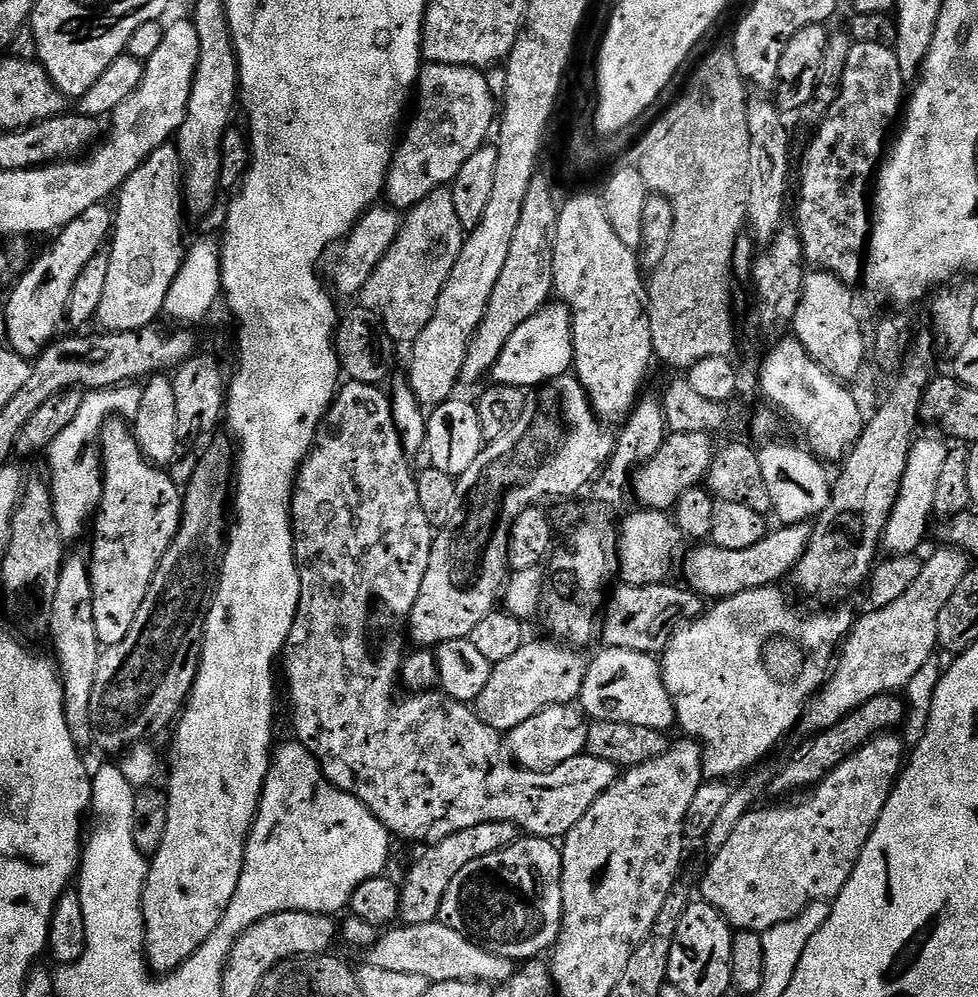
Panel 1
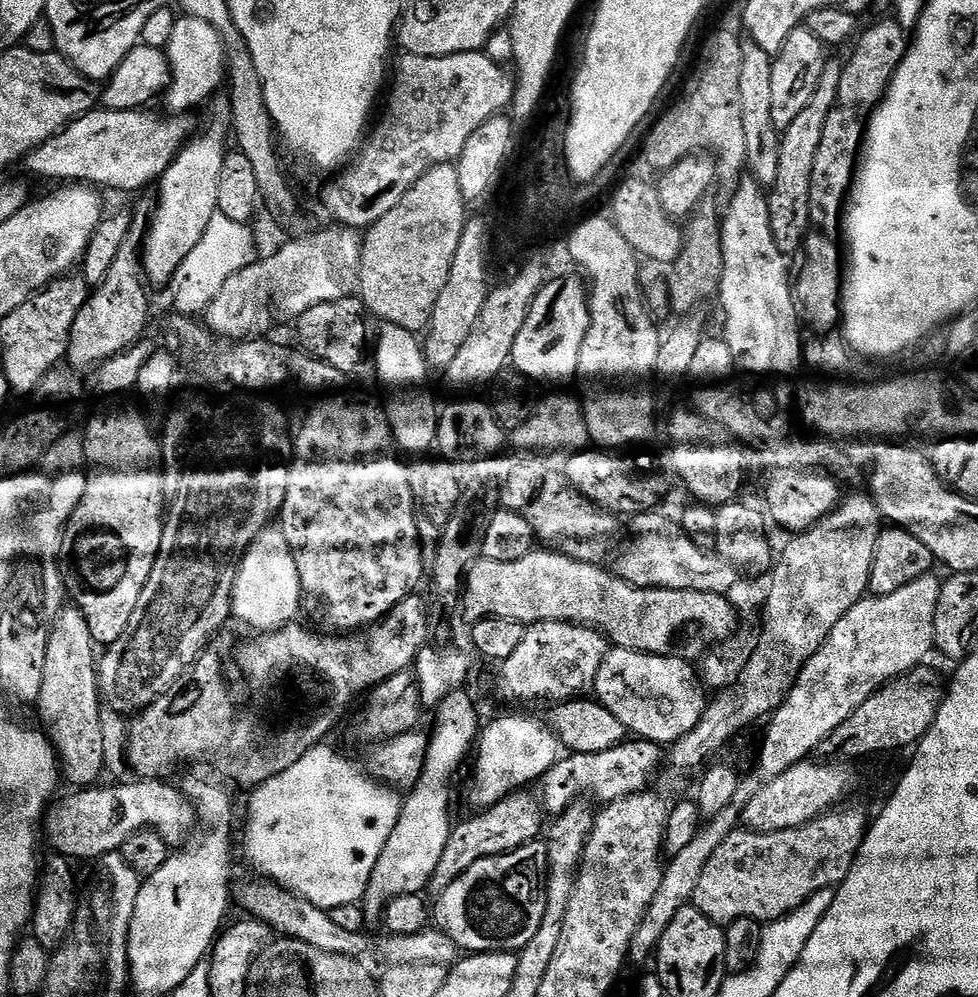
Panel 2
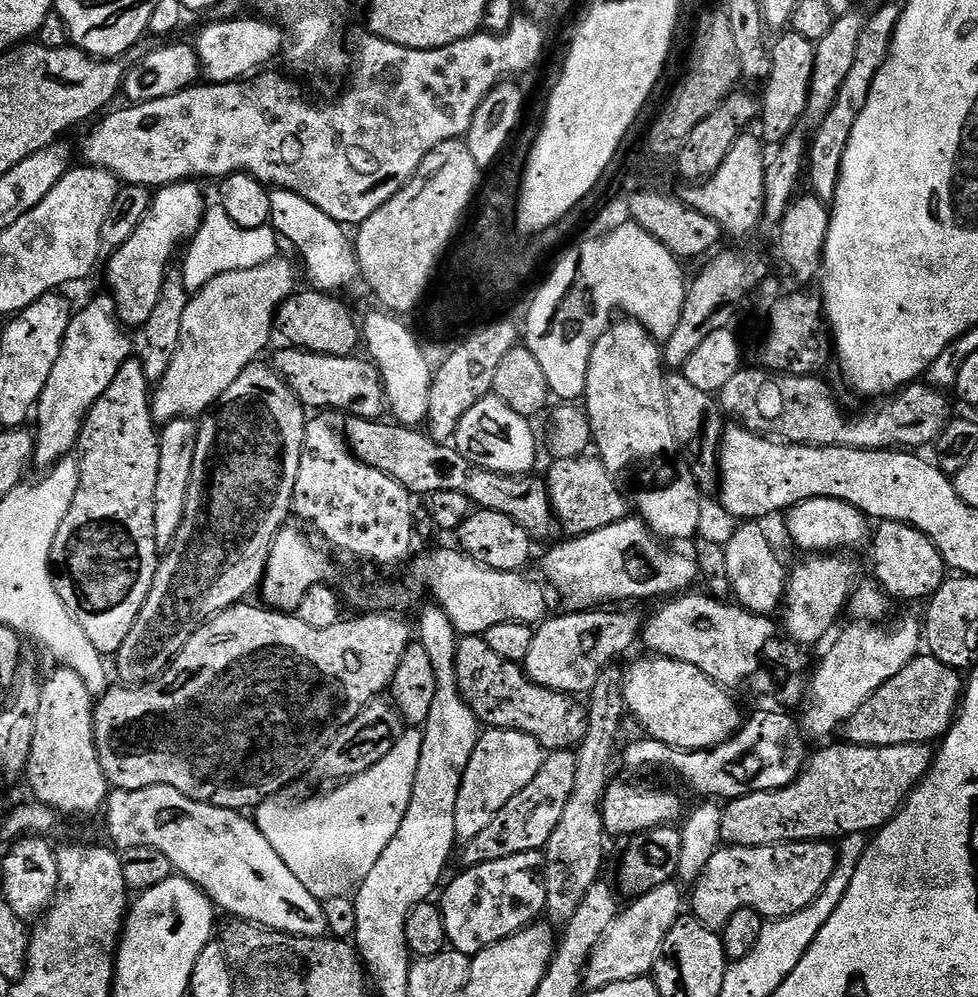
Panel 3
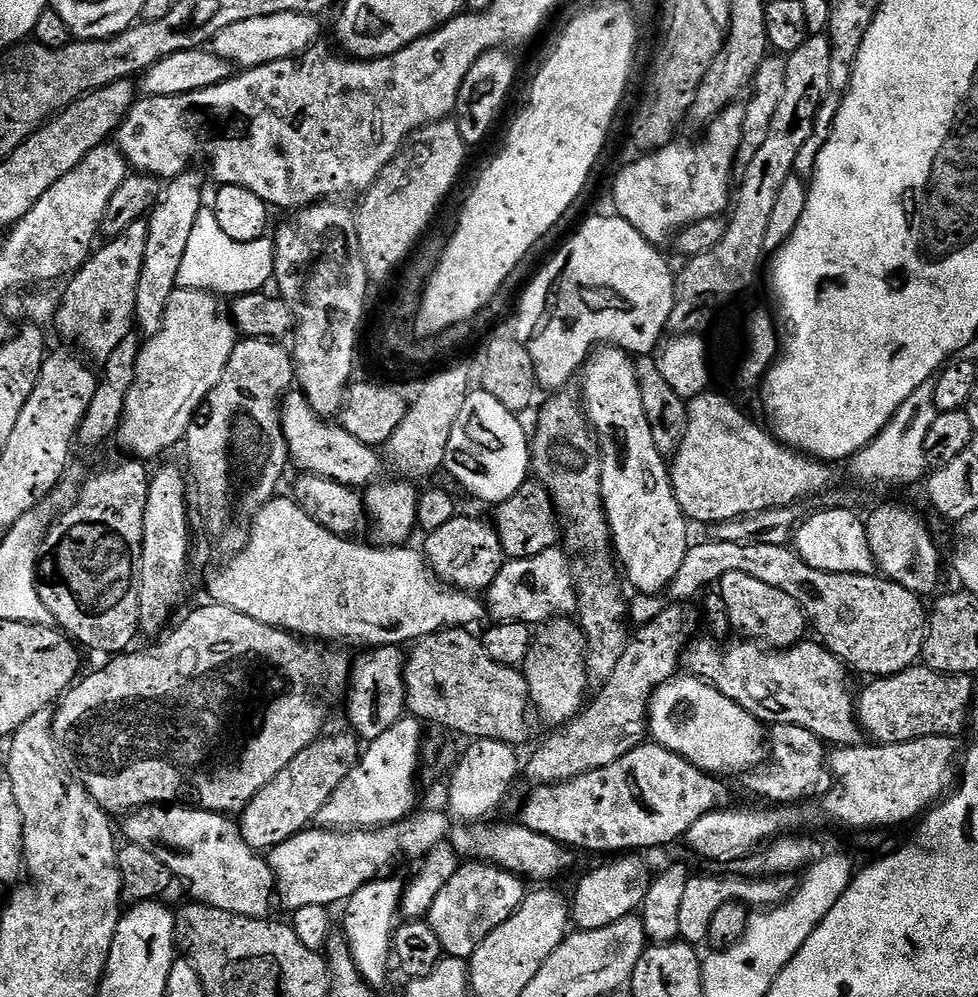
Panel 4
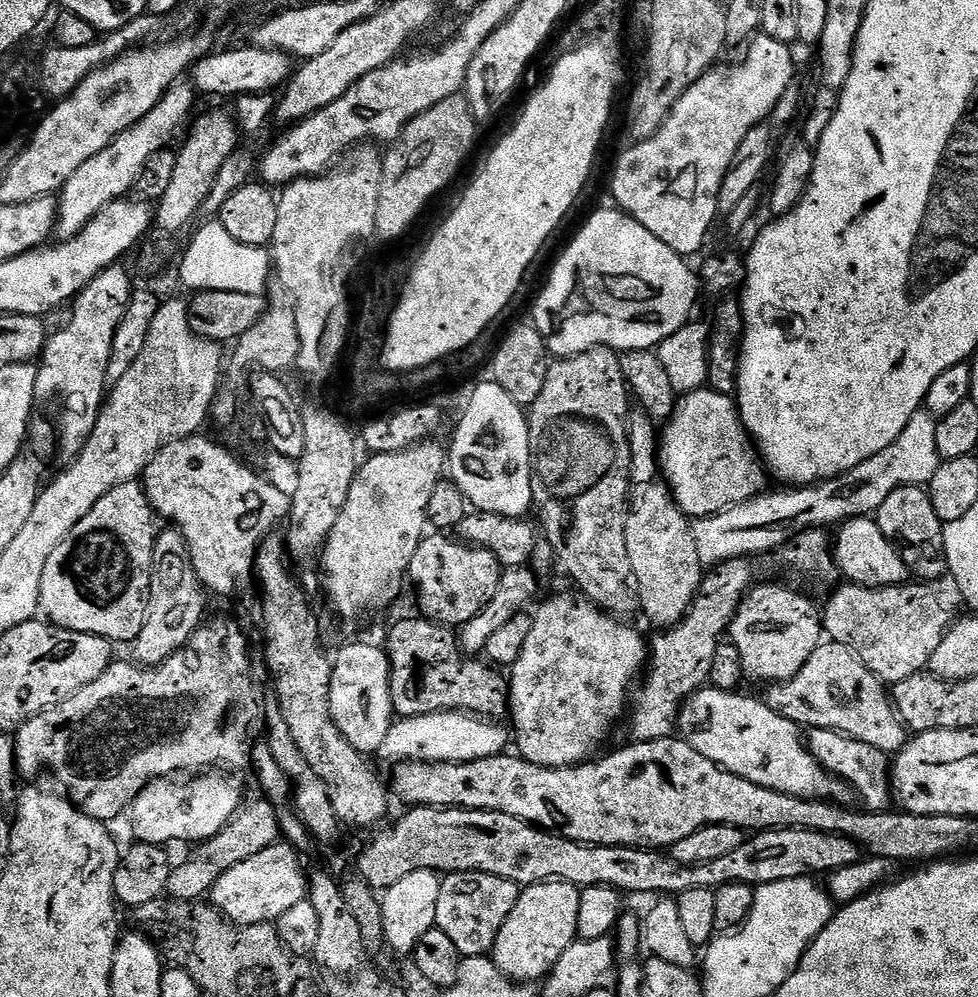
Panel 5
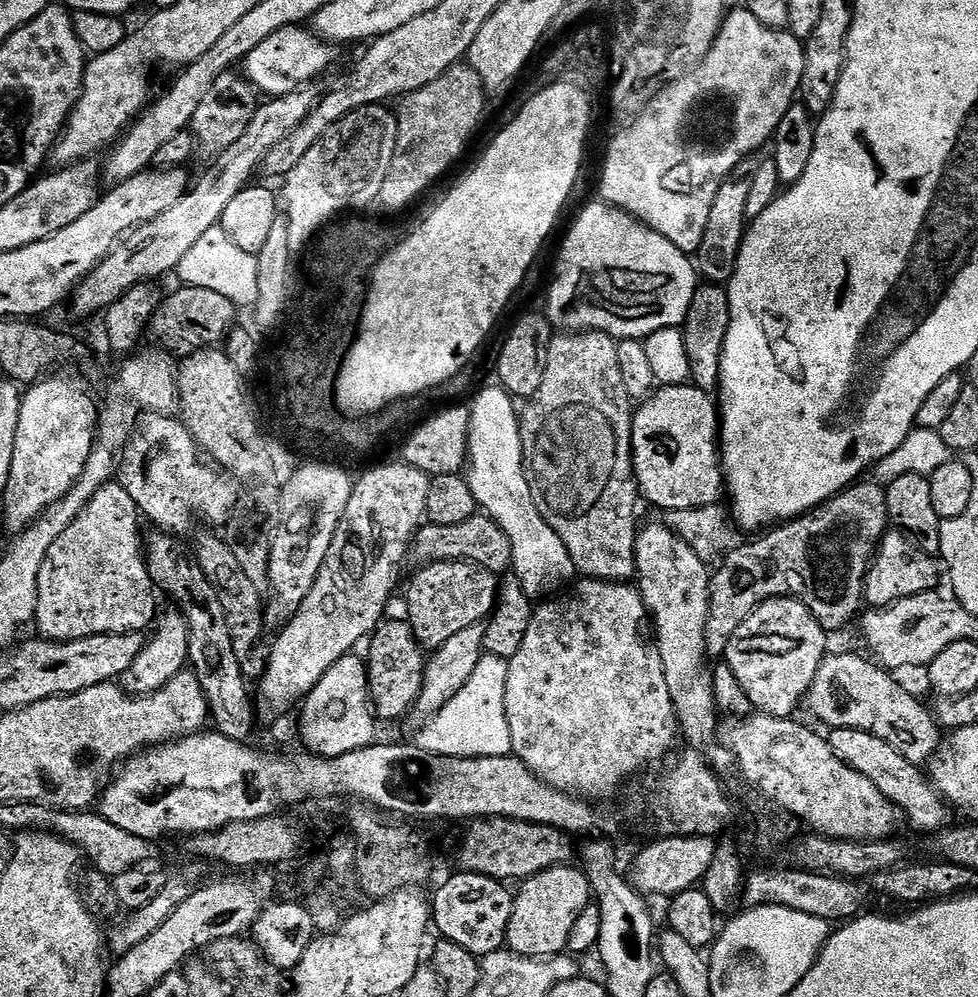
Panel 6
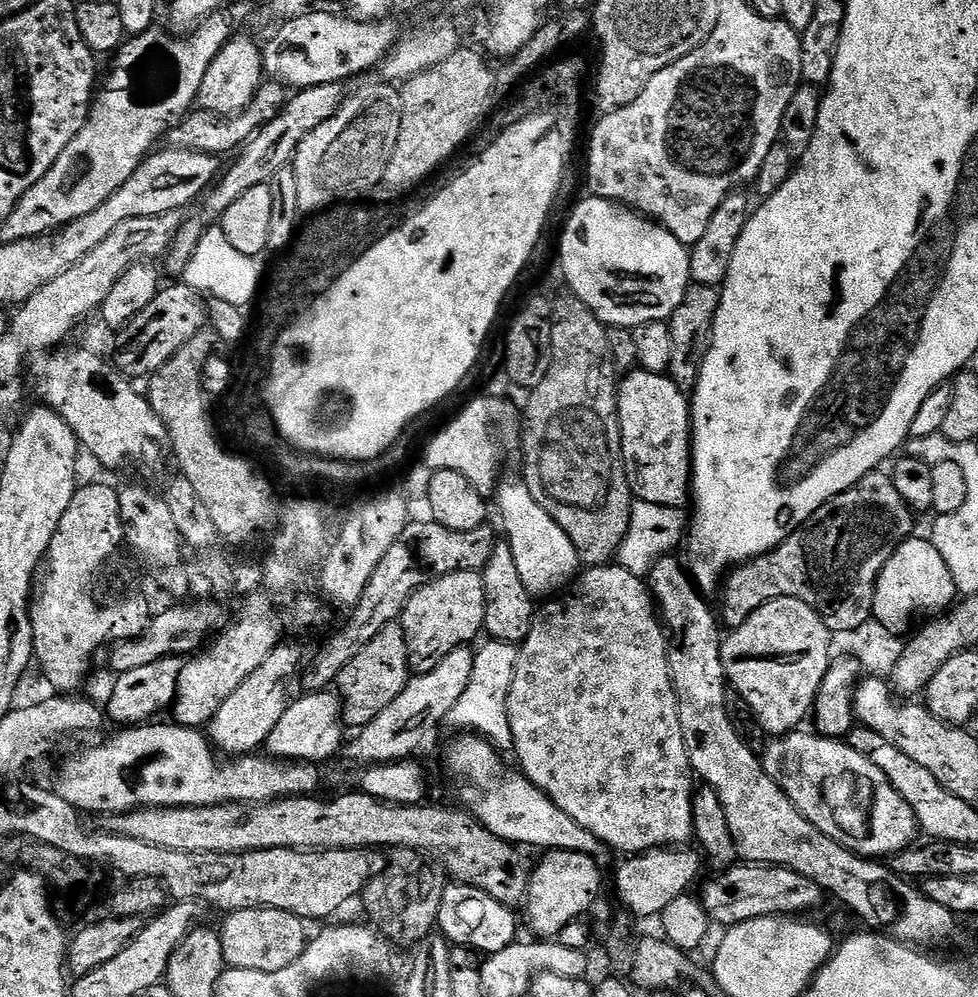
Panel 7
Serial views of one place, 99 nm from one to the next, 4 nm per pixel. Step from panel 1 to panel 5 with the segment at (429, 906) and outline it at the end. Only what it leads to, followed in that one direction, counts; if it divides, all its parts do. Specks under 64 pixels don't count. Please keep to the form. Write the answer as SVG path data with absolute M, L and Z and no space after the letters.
M741 558L715 565L700 581L700 592L684 619L651 637L650 663L646 668L648 685L635 693L630 704L633 741L669 739L677 731L684 701L711 681L708 679L720 652L720 639L723 636L725 639L736 611L757 583L756 568L752 564L755 563L751 559Z

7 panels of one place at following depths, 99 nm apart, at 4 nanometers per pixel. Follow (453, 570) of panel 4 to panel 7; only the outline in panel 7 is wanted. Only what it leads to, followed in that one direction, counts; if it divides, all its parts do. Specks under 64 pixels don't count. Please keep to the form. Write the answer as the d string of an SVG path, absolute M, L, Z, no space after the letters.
M479 571L450 573L421 585L406 602L398 619L404 628L409 669L416 674L434 670L451 651L471 645L471 640L484 632L485 618L486 586L484 577Z

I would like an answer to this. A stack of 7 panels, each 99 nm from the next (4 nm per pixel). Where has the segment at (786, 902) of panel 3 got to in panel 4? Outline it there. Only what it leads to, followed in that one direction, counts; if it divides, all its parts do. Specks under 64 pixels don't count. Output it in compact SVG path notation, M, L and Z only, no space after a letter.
M743 874L736 876L696 876L689 875L686 891L682 897L682 914L680 915L680 933L685 941L694 946L705 943L710 934L710 926L714 922L714 914L726 906L731 900L741 900L749 906L775 906L784 903L798 884L791 875L769 876L767 878L749 878Z

